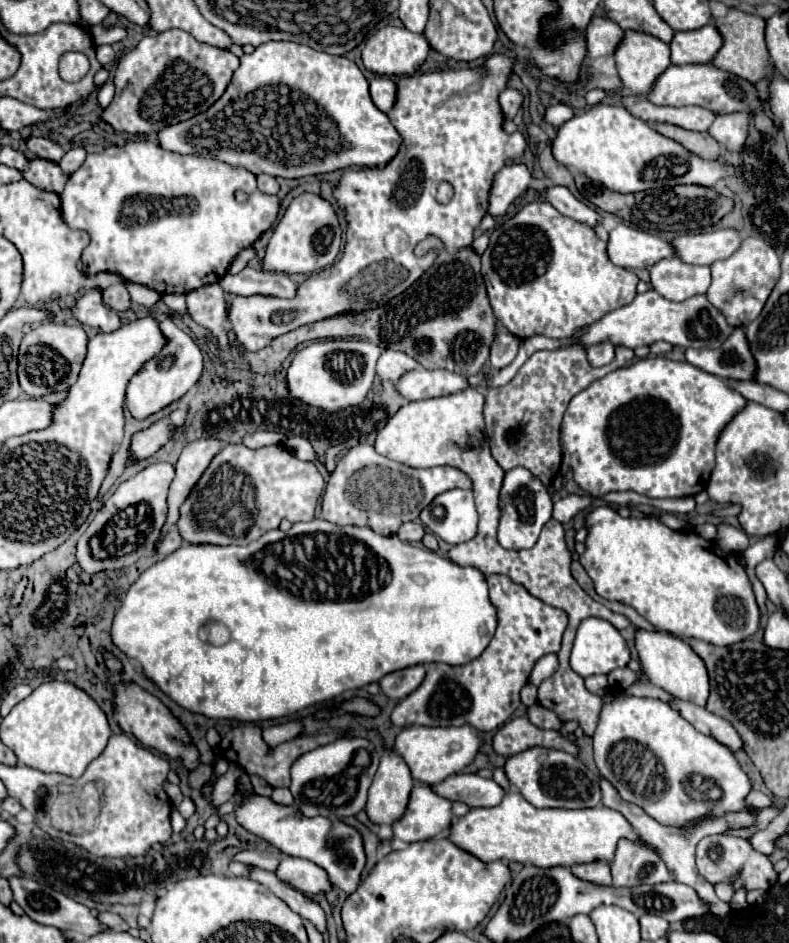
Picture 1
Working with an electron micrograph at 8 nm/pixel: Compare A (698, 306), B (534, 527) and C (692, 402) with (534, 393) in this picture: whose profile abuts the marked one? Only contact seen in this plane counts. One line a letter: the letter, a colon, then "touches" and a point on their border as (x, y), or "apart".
A: touches (625, 347)
B: touches (534, 475)
C: touches (572, 398)

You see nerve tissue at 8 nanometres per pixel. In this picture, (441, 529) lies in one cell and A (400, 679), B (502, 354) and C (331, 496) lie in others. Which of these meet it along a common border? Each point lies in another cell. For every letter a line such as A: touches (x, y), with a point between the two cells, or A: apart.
A: apart
B: apart
C: touches (445, 491)

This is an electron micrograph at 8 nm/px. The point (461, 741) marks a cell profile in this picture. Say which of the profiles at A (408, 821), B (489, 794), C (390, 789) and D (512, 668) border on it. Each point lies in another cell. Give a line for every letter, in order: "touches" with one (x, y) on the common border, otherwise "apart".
A: touches (422, 783)
B: touches (445, 777)
C: touches (406, 764)
D: touches (444, 726)

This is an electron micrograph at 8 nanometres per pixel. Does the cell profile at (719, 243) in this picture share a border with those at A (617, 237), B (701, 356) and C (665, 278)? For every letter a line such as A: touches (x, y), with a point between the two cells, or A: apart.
A: touches (673, 247)
B: apart
C: touches (692, 263)

